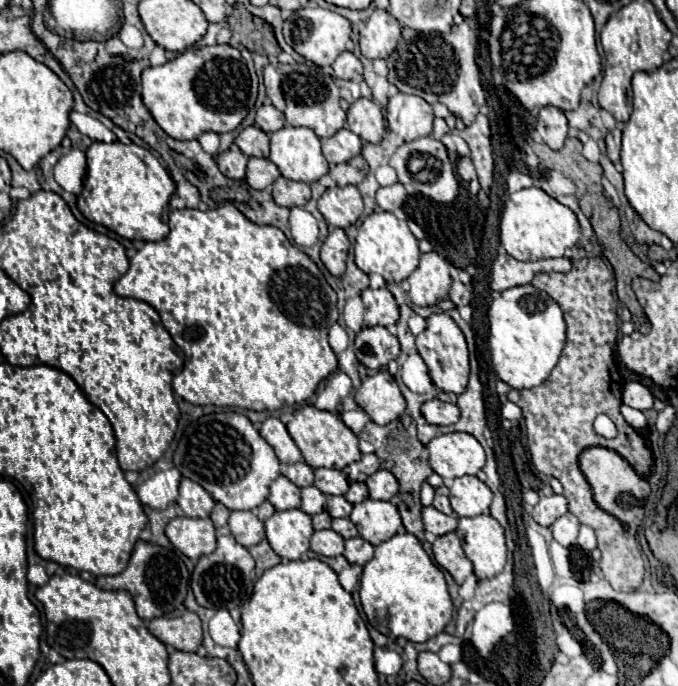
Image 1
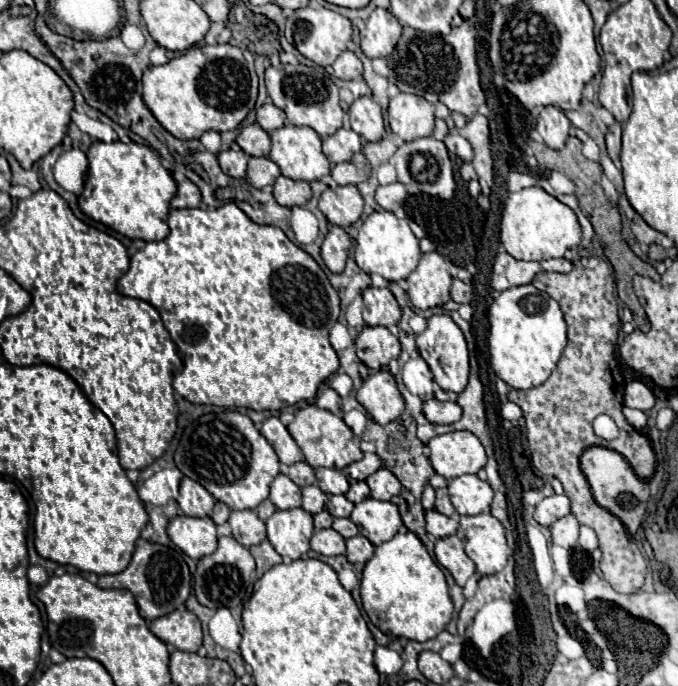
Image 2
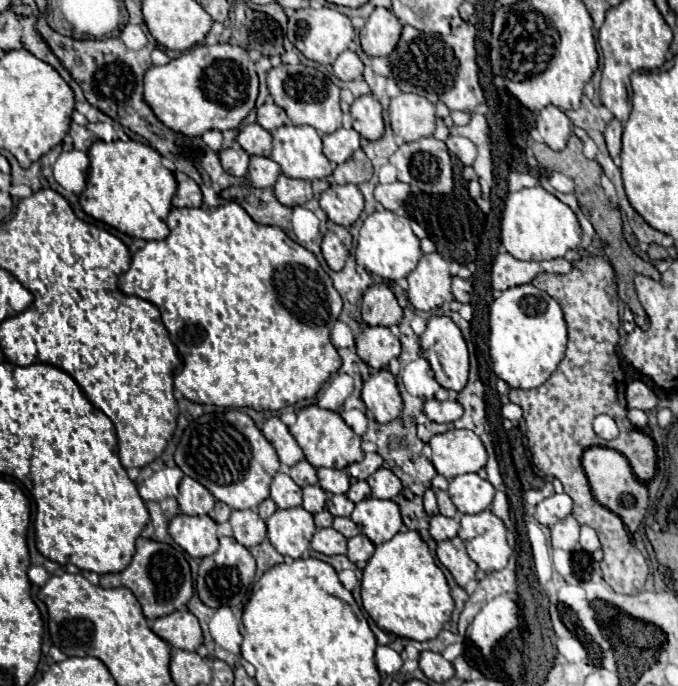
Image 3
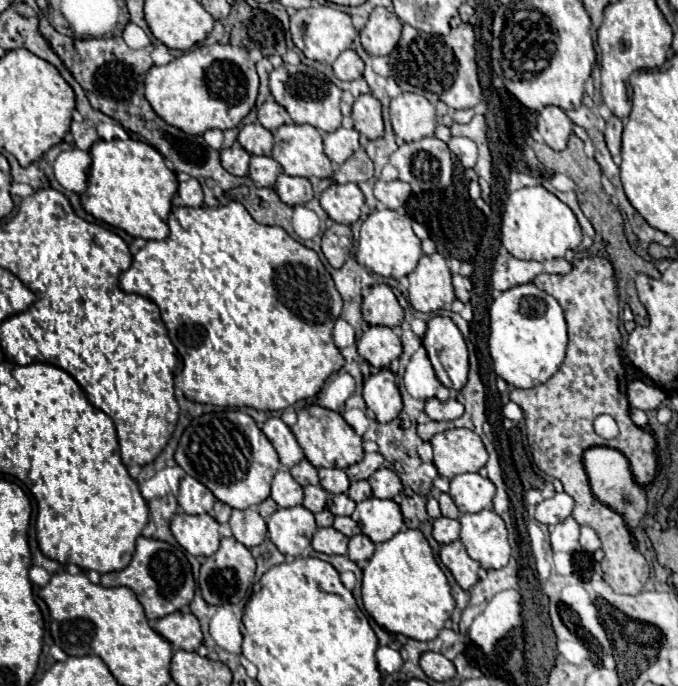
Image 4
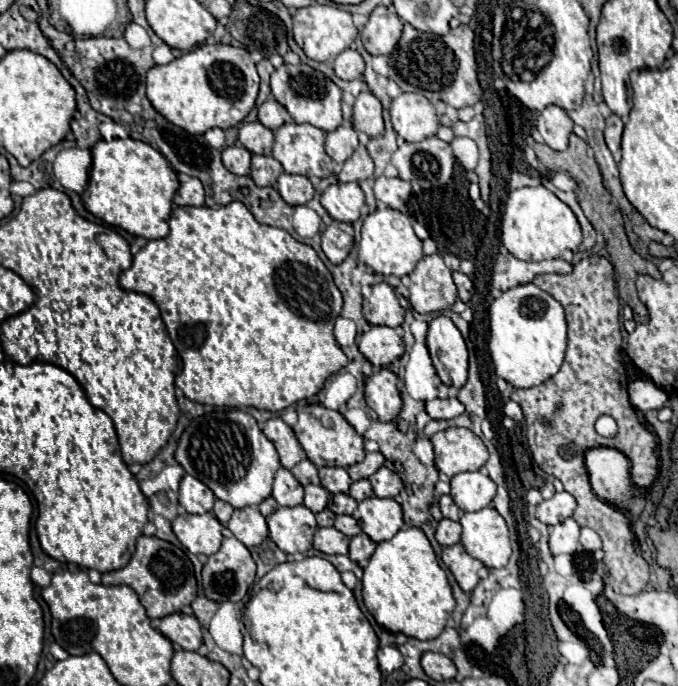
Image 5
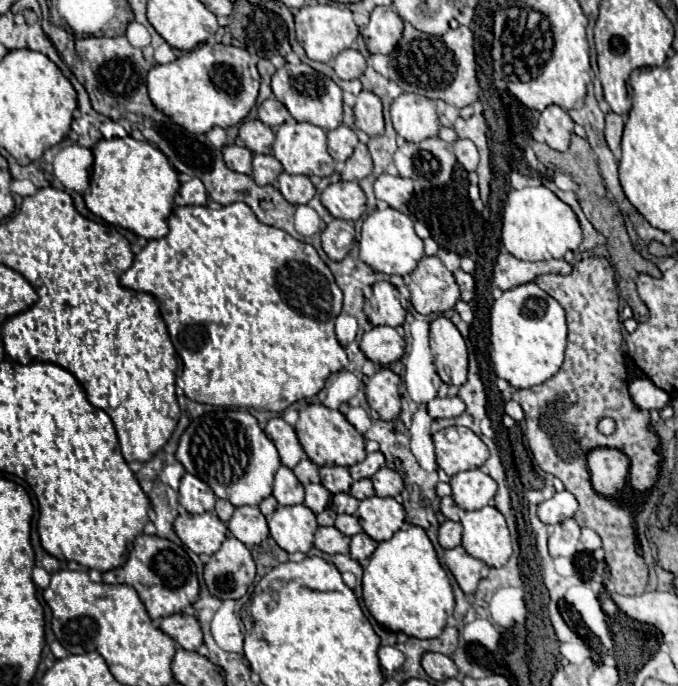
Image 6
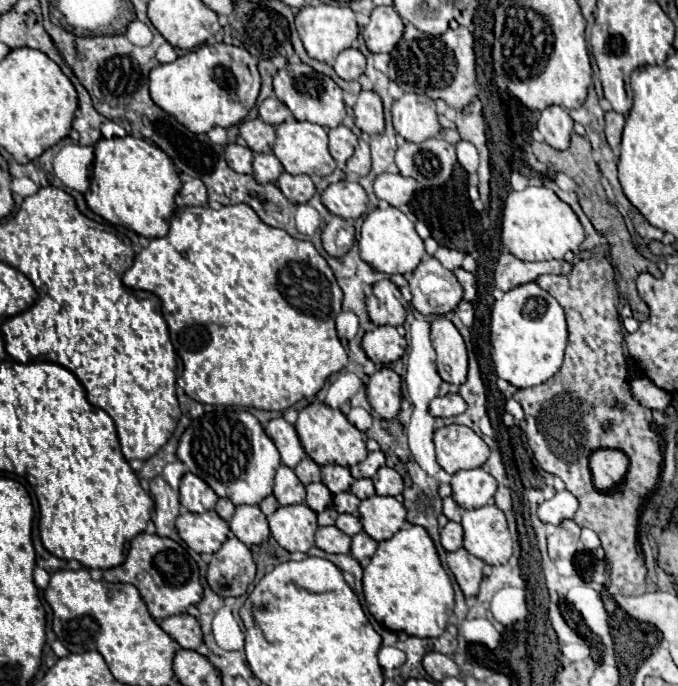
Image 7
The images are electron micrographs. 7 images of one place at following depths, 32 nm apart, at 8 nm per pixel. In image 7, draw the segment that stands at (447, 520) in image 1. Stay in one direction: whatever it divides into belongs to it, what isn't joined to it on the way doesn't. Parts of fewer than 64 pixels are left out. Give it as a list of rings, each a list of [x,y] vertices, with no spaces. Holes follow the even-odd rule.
[[[448,522],[440,532],[440,542],[448,552],[460,548],[462,546],[462,524]]]

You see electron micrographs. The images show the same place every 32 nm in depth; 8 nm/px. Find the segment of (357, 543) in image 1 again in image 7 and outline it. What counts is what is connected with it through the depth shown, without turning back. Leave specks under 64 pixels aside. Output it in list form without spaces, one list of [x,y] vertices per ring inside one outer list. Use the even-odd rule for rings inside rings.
[[[360,532],[360,534],[352,536],[350,554],[352,554],[356,560],[364,560],[364,558],[370,558],[370,556],[376,552],[376,546],[378,546],[376,540],[372,540],[366,532]]]

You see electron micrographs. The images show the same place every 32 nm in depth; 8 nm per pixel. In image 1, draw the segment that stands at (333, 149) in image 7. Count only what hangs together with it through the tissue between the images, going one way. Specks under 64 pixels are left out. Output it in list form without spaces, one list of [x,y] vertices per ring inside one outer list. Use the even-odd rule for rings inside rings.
[[[338,130],[332,138],[322,140],[322,154],[330,164],[342,164],[360,154],[362,140],[350,130]]]

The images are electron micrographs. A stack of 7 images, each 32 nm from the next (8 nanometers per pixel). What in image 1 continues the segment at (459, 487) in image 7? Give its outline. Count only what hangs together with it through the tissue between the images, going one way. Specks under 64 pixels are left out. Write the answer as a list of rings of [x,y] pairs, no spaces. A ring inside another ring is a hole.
[[[460,476],[452,480],[450,486],[450,504],[456,516],[480,516],[488,514],[488,506],[492,502],[490,488],[480,482],[476,476]]]

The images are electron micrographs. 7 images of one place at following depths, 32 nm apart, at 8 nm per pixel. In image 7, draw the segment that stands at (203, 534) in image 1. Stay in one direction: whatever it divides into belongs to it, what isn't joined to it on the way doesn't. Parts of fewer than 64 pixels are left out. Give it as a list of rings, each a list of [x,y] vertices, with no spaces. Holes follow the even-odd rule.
[[[214,510],[204,514],[182,512],[176,520],[180,538],[198,554],[214,554],[228,538],[228,522],[224,522]]]

